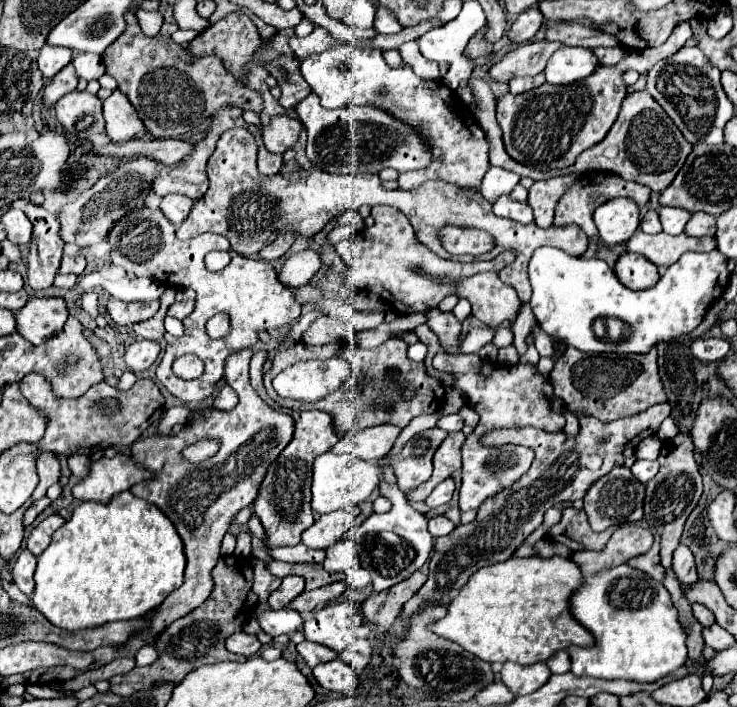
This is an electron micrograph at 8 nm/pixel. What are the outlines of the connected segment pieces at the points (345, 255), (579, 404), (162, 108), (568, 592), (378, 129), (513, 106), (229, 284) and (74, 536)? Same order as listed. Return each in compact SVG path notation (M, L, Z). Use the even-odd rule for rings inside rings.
M372 207L372 217L374 217L374 225L370 229L358 233L358 237L354 237L354 243L350 243L350 239L338 243L336 251L346 261L348 277L358 289L376 293L394 311L402 315L436 307L446 295L454 293L454 285L458 281L464 281L466 277L478 275L482 271L500 271L506 265L510 265L516 257L514 251L504 251L492 261L460 263L460 261L440 259L430 249L426 249L420 241L414 241L414 229L406 219L406 215L398 213L398 209Z
M568 347L564 355L554 363L550 371L550 381L554 381L554 393L566 401L572 415L576 417L596 417L600 421L614 421L620 417L630 417L656 403L666 403L666 391L658 377L656 347L644 355L588 355L574 347Z
M134 11L126 13L128 29L102 53L106 73L118 81L118 89L128 95L136 107L146 131L156 139L180 137L196 131L222 105L238 105L240 109L260 111L262 97L238 83L220 63L218 57L192 57L182 45L176 45L168 35L144 37Z
M536 555L526 559L512 557L504 563L478 569L448 605L448 615L432 623L430 629L488 663L546 663L556 651L572 645L594 645L594 635L580 625L570 611L570 597L582 585L582 571L572 559L542 559Z
M310 93L304 101L294 107L294 113L302 119L308 145L308 159L326 173L348 175L348 173L378 173L386 167L396 171L424 169L432 161L430 141L422 129L398 121L392 113L378 107L340 107L324 109L316 93Z
M680 23L678 27L674 27L672 35L664 45L654 49L644 49L638 53L634 51L614 67L600 65L594 71L594 75L582 81L576 81L572 85L560 85L560 87L544 83L542 87L522 95L506 93L502 99L498 99L496 113L498 113L498 125L502 127L502 133L504 133L504 145L508 155L518 163L530 169L538 169L542 173L562 171L572 167L578 155L598 145L614 125L620 113L622 99L626 95L622 73L626 69L650 71L654 63L674 55L690 37L692 37L690 25Z
M144 207L142 211L134 209L130 215L120 219L116 227L110 231L108 241L112 245L112 263L124 267L128 273L134 273L136 277L154 277L162 281L164 285L182 285L194 289L196 295L194 311L183 319L184 335L180 338L171 336L165 332L166 351L164 357L156 369L158 381L178 399L184 403L198 405L204 399L212 397L216 391L218 381L224 377L224 361L230 353L236 353L238 349L246 349L256 345L258 333L260 331L270 331L270 329L280 329L284 325L294 323L300 317L300 303L296 303L294 293L290 287L282 285L278 281L278 273L274 267L266 261L252 259L252 257L242 257L230 249L230 243L226 237L218 233L202 233L194 239L180 241L174 233L174 225L162 215L162 211L152 211ZM210 251L226 251L230 253L232 261L222 269L222 273L212 273L204 265L204 257ZM214 313L228 313L230 315L230 333L224 339L212 341L206 335L206 321ZM194 353L204 361L204 375L194 381L184 381L178 379L172 373L172 363L174 359Z
M124 491L118 497L112 497L112 501L106 505L94 501L80 503L70 521L66 521L52 535L48 549L38 555L32 603L50 623L68 631L134 619L142 617L152 607L158 607L174 589L178 589L184 581L184 569L184 545L172 521L152 503L134 497L130 491Z

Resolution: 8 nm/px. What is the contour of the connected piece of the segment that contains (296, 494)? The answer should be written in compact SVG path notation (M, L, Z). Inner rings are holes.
M312 409L312 411L290 411L288 415L294 419L294 437L278 455L274 465L270 465L258 489L258 497L252 503L252 509L266 531L264 539L266 549L298 545L302 531L306 531L314 523L310 505L312 463L318 455L326 453L338 441L328 413Z

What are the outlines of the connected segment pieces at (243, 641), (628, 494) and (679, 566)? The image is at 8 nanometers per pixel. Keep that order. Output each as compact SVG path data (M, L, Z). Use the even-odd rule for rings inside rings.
M244 631L234 633L226 639L226 649L232 651L232 653L240 653L244 657L256 655L260 651L260 647L262 647L262 643L258 641L258 637L250 635L250 633L244 633Z
M616 467L588 489L588 493L584 497L584 511L588 513L590 527L594 531L604 531L610 525L640 521L642 519L642 501L644 501L644 485L638 479L634 479L630 469Z
M680 545L674 551L674 559L672 559L672 571L676 573L678 581L684 585L690 585L698 579L696 573L696 565L694 565L694 555L690 553L690 549L686 549L686 545Z

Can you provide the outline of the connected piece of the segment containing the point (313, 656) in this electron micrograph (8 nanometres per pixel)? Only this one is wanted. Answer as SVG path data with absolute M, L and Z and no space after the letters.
M302 641L296 645L296 651L302 655L302 659L310 665L316 667L318 663L326 663L326 661L334 661L338 657L336 651L322 647L320 643L312 643L312 641Z

